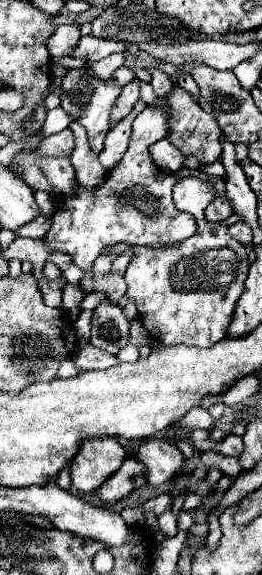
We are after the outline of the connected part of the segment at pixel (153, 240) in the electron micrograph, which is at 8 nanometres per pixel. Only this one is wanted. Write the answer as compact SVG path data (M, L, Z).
M146 107L132 123L132 139L130 139L130 147L124 153L122 161L112 167L108 173L106 183L94 191L94 187L82 187L76 185L74 193L70 193L70 197L56 197L56 211L52 215L52 227L50 231L44 235L46 245L50 247L50 251L60 251L72 257L72 261L82 269L84 277L80 279L80 289L84 295L88 293L102 293L108 301L118 303L120 297L124 297L127 291L127 285L124 276L118 274L94 275L92 273L92 263L94 259L102 253L104 247L110 247L114 243L126 243L126 245L148 245L148 247L156 247L156 245L170 245L170 243L178 243L182 239L188 239L190 235L194 235L196 231L196 221L192 215L188 213L180 213L176 211L174 203L172 203L172 185L182 177L178 173L164 173L158 171L158 167L154 165L148 147L160 139L166 137L166 127L168 127L168 117L156 109Z

